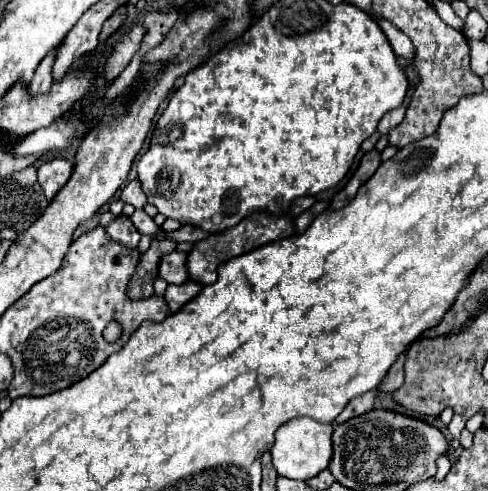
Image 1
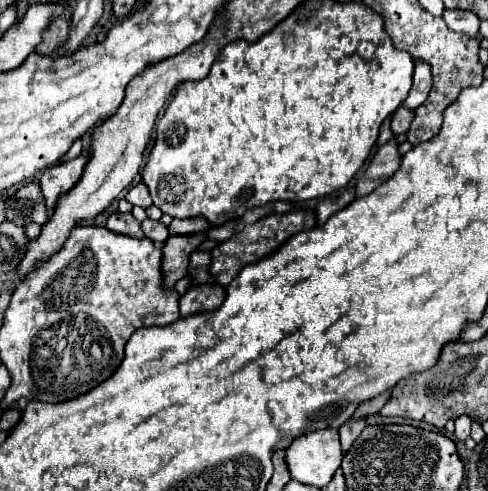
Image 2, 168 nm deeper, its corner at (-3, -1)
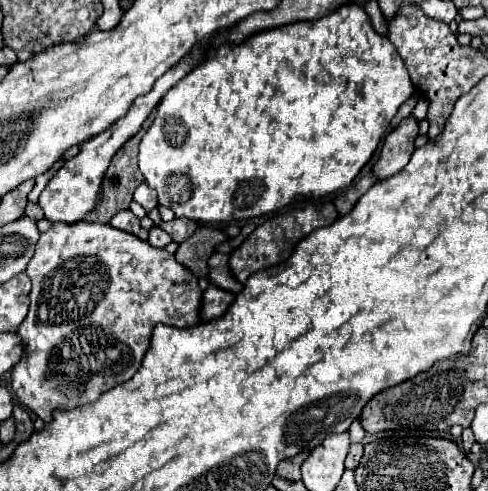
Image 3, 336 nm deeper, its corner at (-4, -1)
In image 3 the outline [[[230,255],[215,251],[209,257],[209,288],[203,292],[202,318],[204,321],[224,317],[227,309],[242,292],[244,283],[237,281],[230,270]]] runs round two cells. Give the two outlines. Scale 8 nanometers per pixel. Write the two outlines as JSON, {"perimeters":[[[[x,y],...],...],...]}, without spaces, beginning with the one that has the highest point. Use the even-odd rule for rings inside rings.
{"perimeters":[[[[215,251],[208,261],[208,280],[214,286],[237,295],[239,292],[242,292],[244,283],[237,281],[235,275],[231,273],[229,260],[230,255]]],[[[210,284],[209,288],[203,292],[202,297],[202,318],[204,321],[208,321],[224,317],[227,309],[230,308],[235,301],[236,294]]]]}

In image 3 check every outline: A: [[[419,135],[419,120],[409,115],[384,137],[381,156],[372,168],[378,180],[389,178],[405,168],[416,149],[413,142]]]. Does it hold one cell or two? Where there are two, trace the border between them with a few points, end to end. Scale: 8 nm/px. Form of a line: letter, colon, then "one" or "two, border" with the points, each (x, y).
A: one

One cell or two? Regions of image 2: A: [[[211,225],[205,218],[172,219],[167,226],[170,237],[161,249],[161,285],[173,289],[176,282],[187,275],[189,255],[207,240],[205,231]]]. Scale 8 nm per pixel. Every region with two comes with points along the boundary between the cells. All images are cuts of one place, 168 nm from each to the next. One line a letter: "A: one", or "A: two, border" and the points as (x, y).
A: two, border (204, 232), (187, 234), (171, 235)

